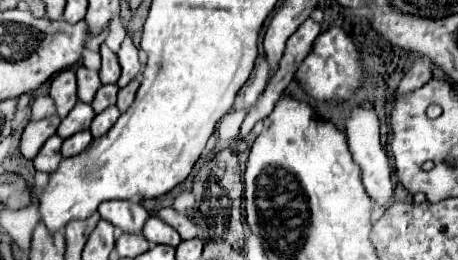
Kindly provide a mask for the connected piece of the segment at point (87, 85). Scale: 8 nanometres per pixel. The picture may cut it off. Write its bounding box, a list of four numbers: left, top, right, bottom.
[76,65,100,103]

